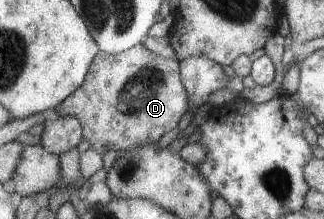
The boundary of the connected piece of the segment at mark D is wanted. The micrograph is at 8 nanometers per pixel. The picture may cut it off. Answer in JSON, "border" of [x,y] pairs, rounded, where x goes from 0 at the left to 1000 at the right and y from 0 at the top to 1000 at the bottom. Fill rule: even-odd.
{"border":[[[432,196],[352,251],[306,224],[250,393],[182,470],[167,511],[176,534],[235,534],[253,566],[256,630],[296,689],[324,703],[346,685],[386,694],[451,653],[488,648],[494,626],[549,575],[549,557],[583,498],[580,429],[559,365],[556,283],[481,247]]]}

